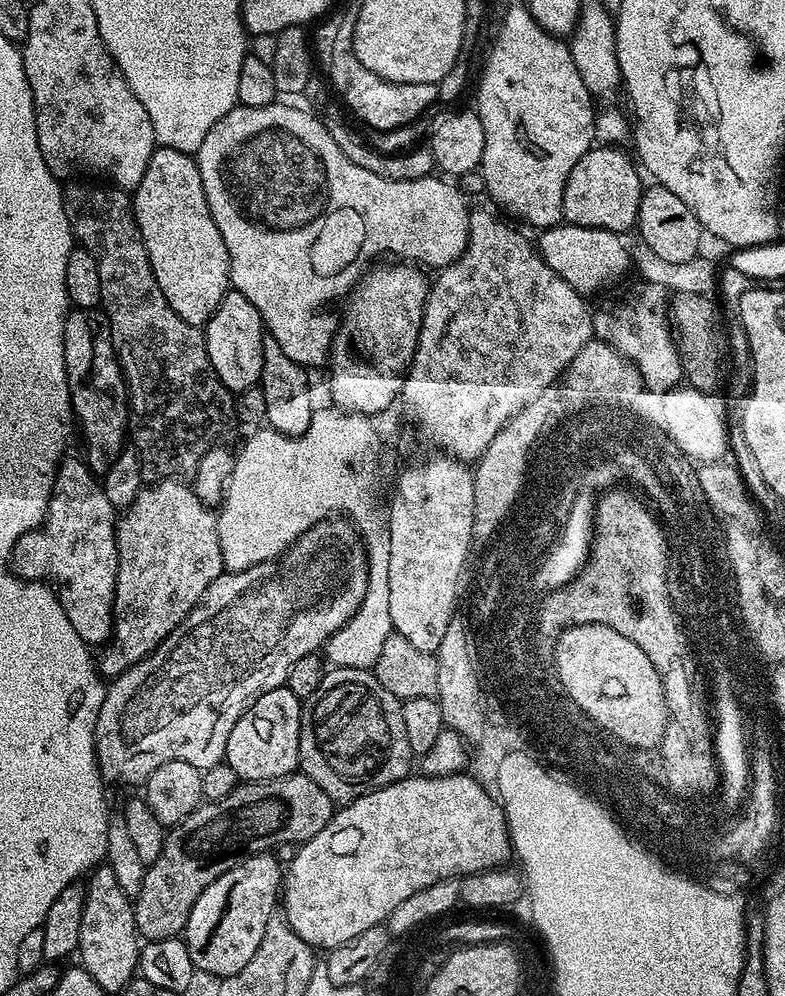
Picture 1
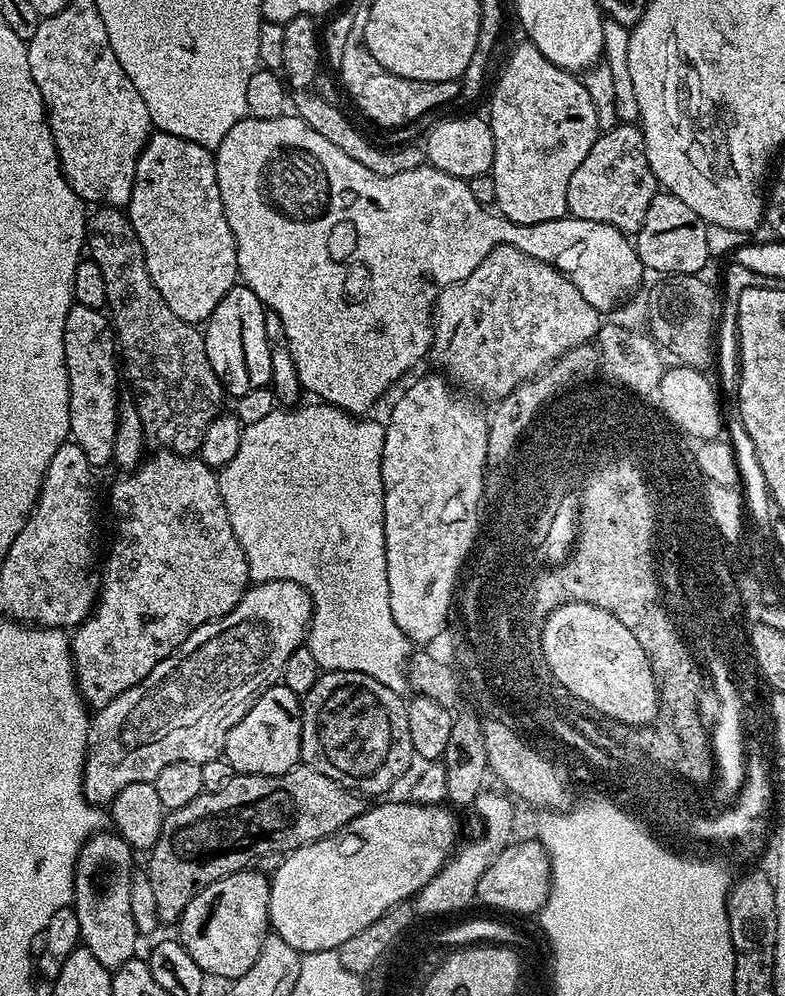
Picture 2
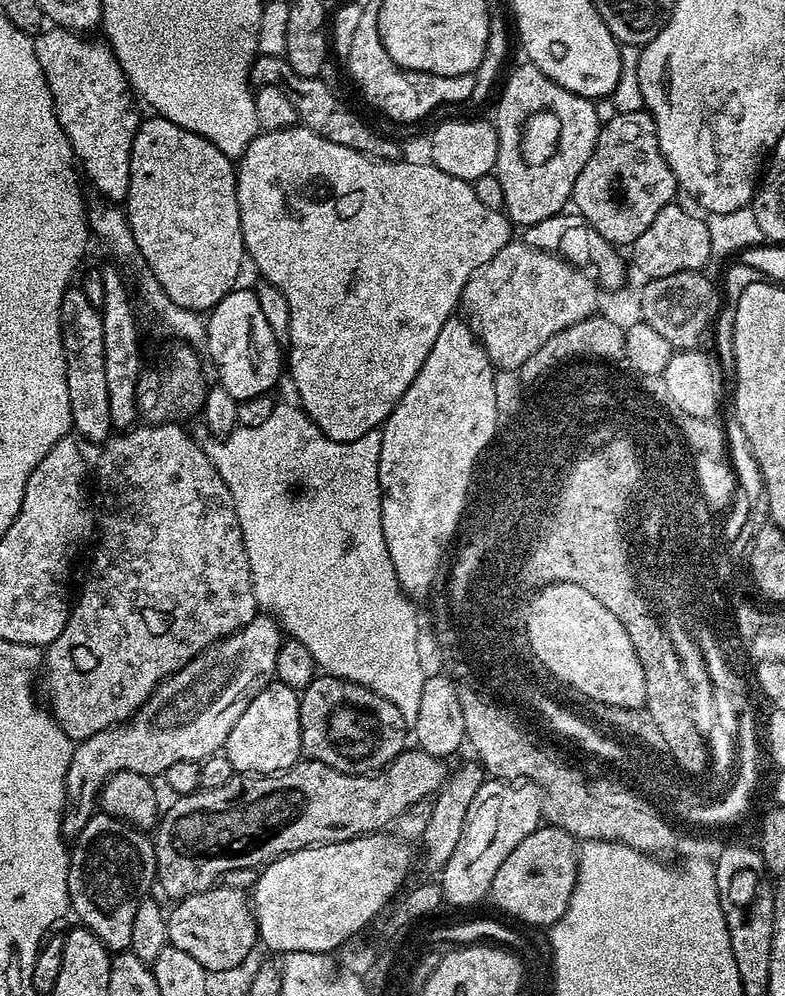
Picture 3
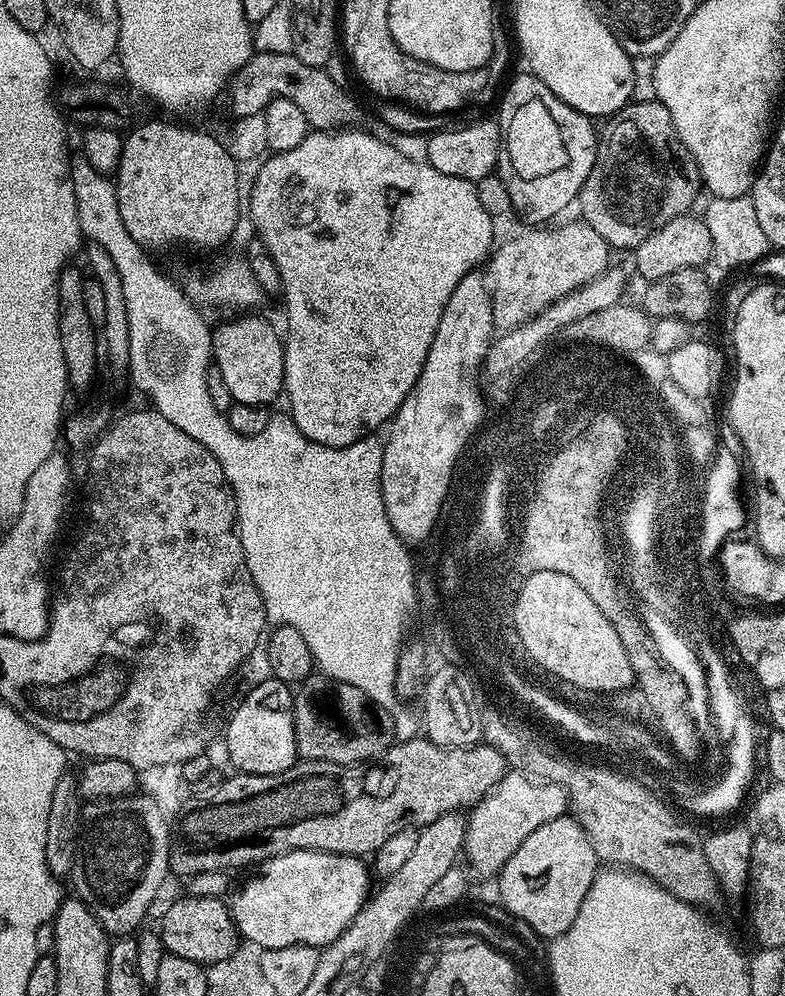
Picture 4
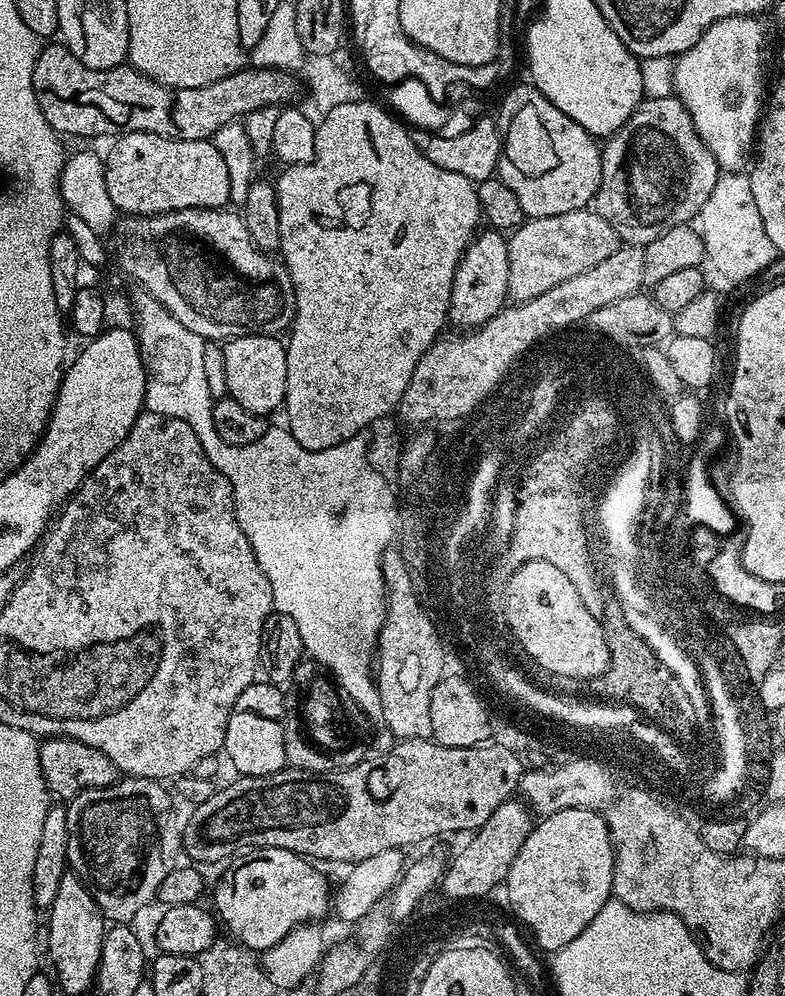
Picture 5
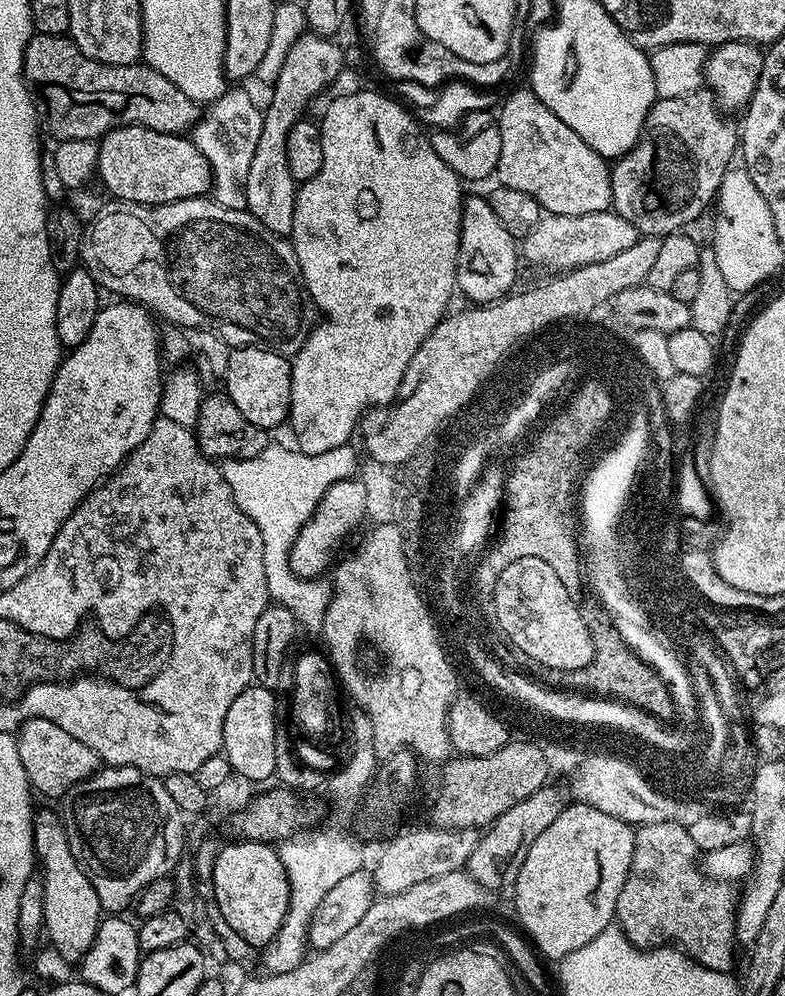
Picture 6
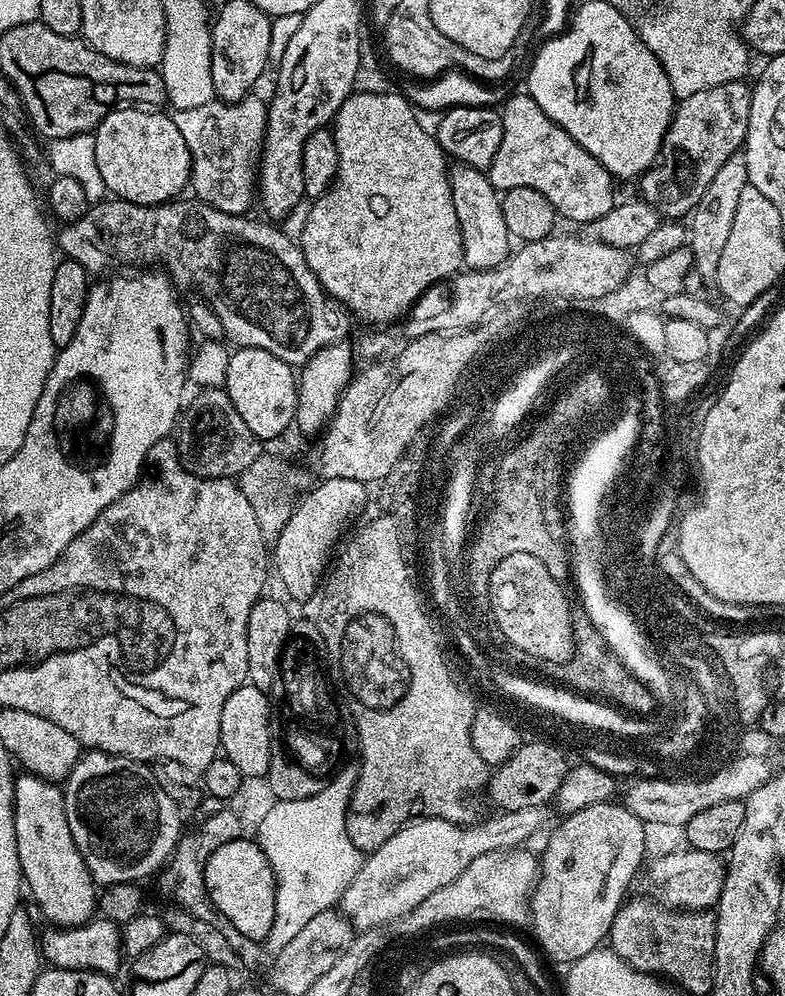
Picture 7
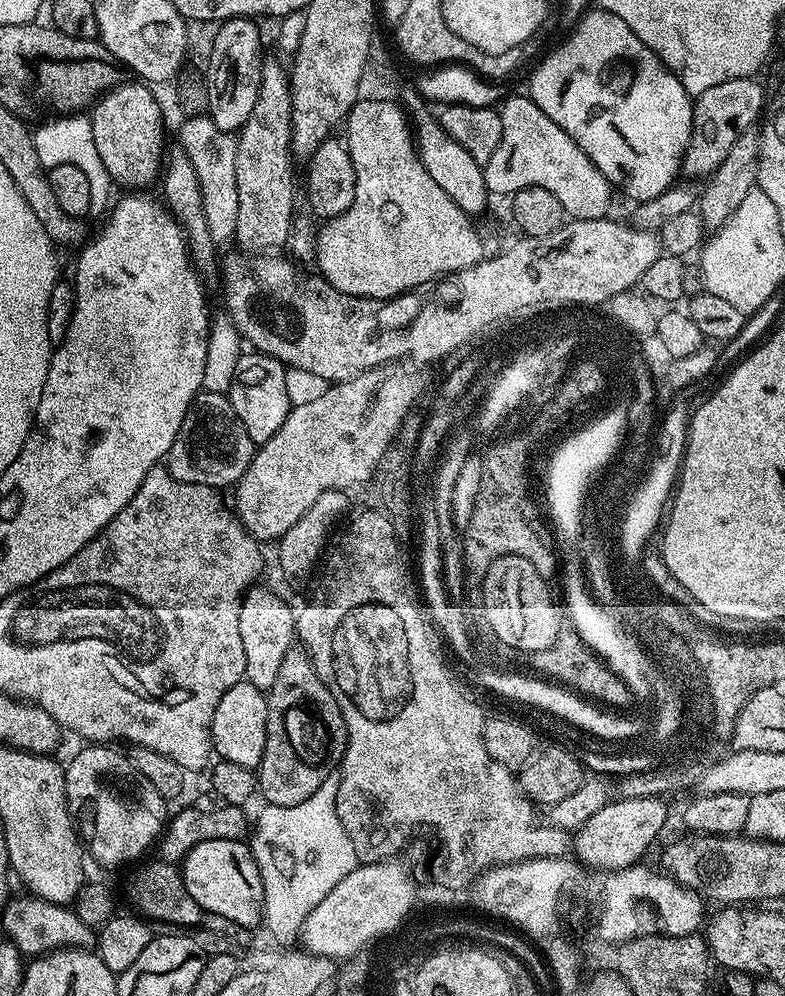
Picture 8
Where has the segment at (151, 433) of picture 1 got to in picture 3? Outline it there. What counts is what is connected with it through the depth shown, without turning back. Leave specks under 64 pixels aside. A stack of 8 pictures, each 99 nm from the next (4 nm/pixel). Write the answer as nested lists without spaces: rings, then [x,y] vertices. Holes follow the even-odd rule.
[[[176,346],[168,358],[161,362],[160,368],[145,367],[137,384],[137,406],[139,415],[150,424],[167,424],[169,422],[184,422],[187,416],[192,416],[204,407],[204,399],[210,387],[209,381],[204,381],[204,372],[200,369],[200,360],[196,357],[195,347]]]

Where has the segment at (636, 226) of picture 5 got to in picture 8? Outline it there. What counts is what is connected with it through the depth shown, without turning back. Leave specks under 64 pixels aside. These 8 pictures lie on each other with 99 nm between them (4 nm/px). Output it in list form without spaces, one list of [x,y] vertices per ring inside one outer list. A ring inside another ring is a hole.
[[[751,76],[734,78],[730,82],[721,82],[718,86],[713,86],[711,90],[706,90],[695,97],[692,141],[688,143],[682,165],[685,177],[710,177],[712,171],[722,162],[722,158],[730,154],[730,146],[734,146],[734,142],[738,142],[740,135],[755,125],[752,123],[756,119],[757,121],[761,119],[766,108],[766,96],[764,100],[764,88],[758,81],[759,79]]]

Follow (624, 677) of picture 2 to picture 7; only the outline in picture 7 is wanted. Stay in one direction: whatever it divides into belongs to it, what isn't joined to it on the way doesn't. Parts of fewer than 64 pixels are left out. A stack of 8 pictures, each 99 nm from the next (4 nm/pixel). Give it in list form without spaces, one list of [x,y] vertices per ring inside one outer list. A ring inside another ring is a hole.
[[[510,554],[510,558],[502,558],[498,566],[490,574],[489,598],[492,600],[493,617],[502,634],[519,648],[528,648],[549,655],[556,663],[568,660],[574,650],[574,634],[572,633],[572,608],[568,604],[568,596],[564,593],[565,585],[551,577],[550,570],[538,562],[531,554]]]

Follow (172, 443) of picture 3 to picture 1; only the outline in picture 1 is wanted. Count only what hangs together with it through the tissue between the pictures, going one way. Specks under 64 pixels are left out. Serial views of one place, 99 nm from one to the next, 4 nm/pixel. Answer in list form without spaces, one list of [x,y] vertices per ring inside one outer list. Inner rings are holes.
[[[160,478],[152,483],[156,484],[144,486],[133,504],[123,509],[116,522],[116,545],[120,561],[116,601],[112,607],[112,638],[101,651],[105,652],[98,656],[100,675],[105,678],[121,676],[165,643],[184,620],[197,611],[196,603],[200,599],[201,603],[209,595],[210,584],[226,571],[218,538],[217,513],[198,498],[195,487],[188,485],[187,488],[183,479]]]

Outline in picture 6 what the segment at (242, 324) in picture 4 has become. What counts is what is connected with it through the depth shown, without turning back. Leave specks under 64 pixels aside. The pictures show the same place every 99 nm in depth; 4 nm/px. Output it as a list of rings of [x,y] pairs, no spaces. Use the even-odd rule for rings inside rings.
[[[236,346],[230,354],[230,366],[222,378],[226,395],[238,406],[249,422],[254,426],[275,430],[288,418],[290,406],[290,382],[292,366],[289,357],[268,346]]]

